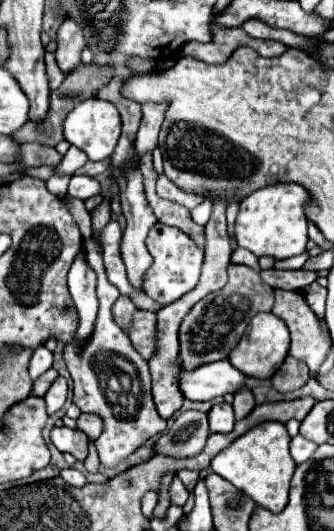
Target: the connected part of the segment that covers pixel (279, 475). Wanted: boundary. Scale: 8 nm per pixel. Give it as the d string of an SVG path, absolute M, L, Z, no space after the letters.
M266 421L250 429L246 435L238 437L224 451L220 451L212 459L212 469L214 473L230 481L236 489L252 497L256 505L266 507L272 513L278 513L288 503L288 487L290 487L290 479L296 469L296 463L292 461L290 451L288 451L288 443L290 443L290 435L286 431L286 425Z

